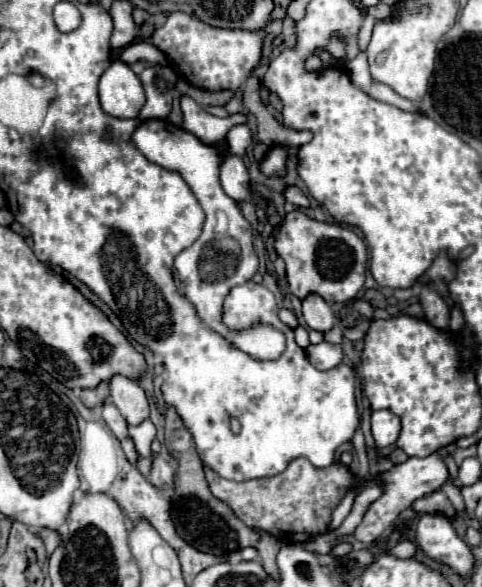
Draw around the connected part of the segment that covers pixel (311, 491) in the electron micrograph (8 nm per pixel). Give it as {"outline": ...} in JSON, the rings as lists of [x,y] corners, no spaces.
{"outline":[[[296,458],[282,474],[274,478],[234,482],[218,478],[218,474],[206,470],[206,480],[212,494],[226,502],[246,526],[264,530],[282,542],[306,542],[312,536],[322,534],[330,522],[334,506],[344,498],[344,492],[356,484],[356,476],[352,476],[346,466],[332,464],[318,470],[304,458]]]}

